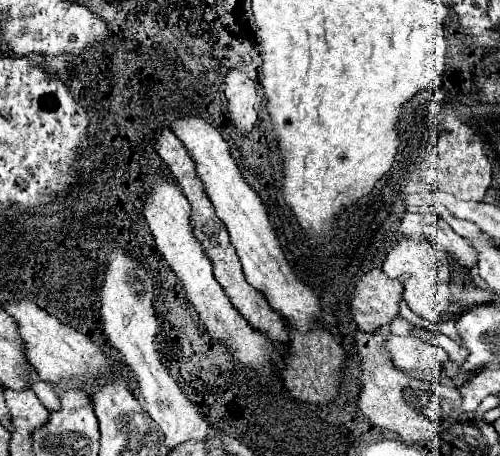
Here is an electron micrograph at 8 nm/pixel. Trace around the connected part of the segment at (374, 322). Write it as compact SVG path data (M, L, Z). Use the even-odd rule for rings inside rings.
M372 270L360 278L354 298L352 314L362 332L376 332L380 326L390 324L400 314L404 286L400 280L390 280L382 270Z

